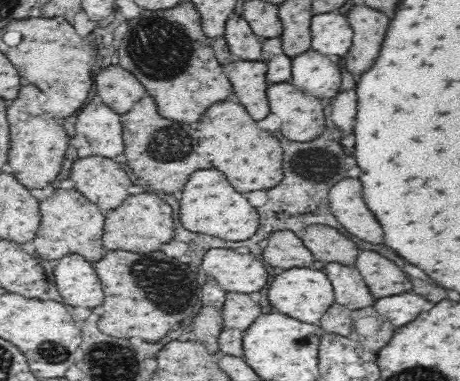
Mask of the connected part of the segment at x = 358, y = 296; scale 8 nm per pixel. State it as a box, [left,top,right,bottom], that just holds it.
[324,263,374,309]

